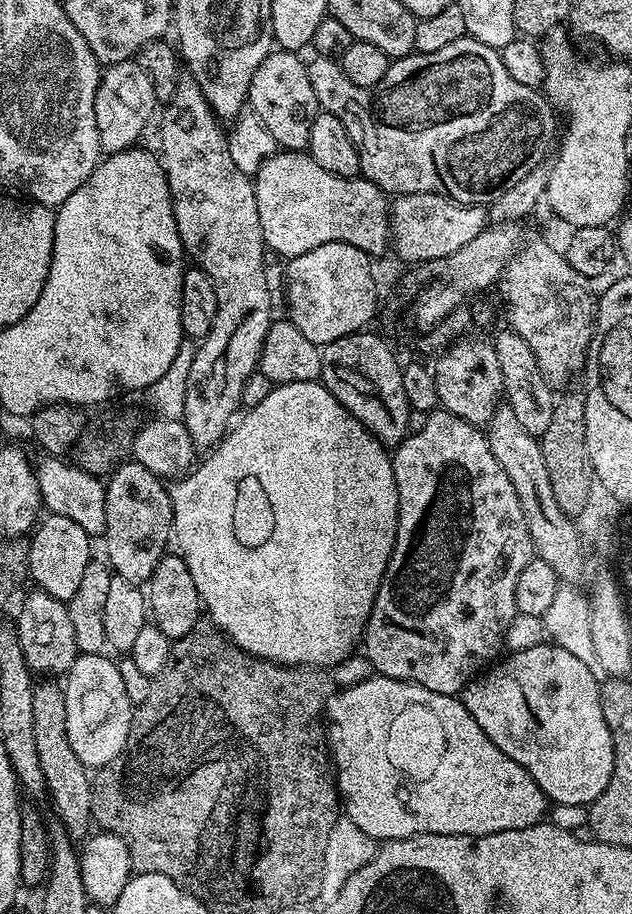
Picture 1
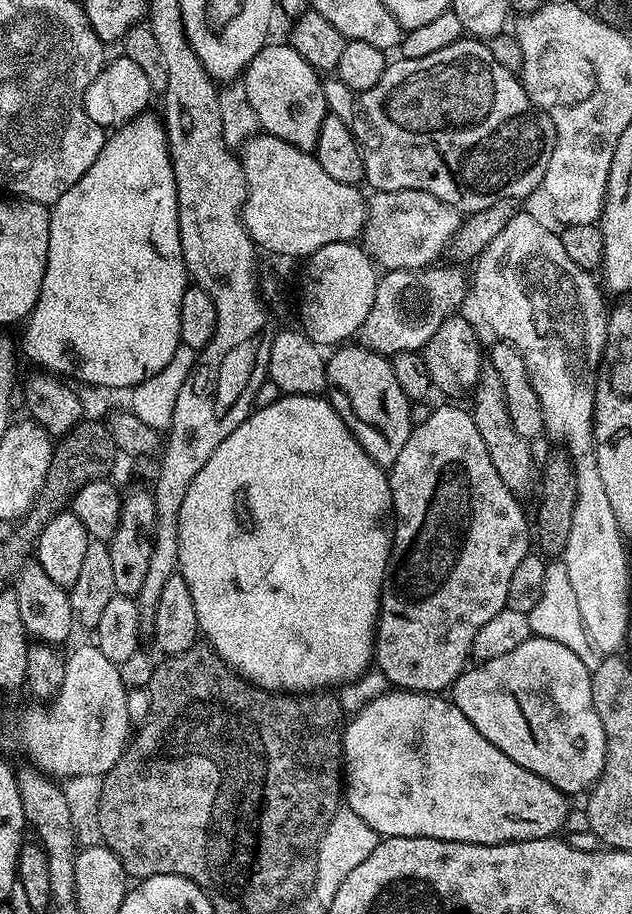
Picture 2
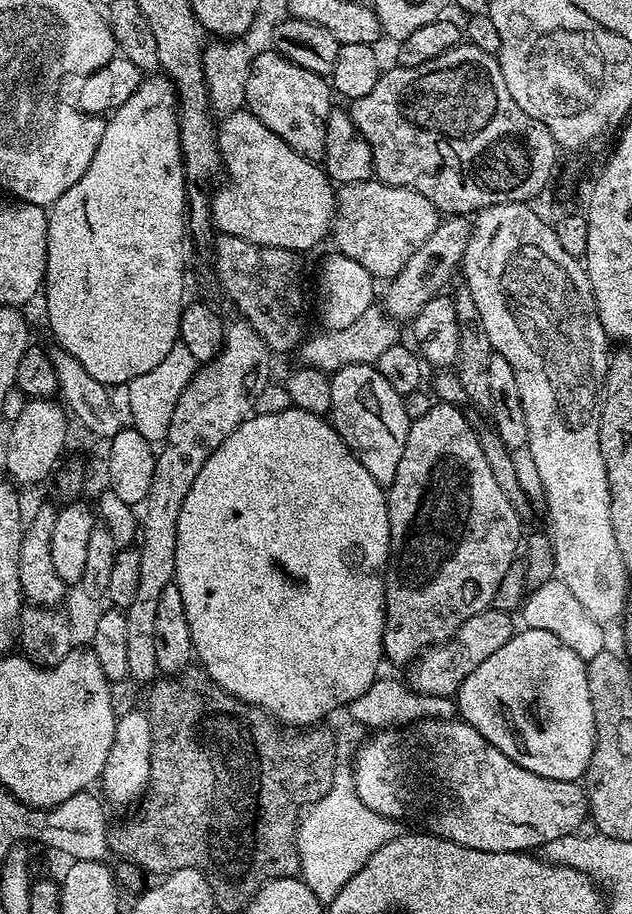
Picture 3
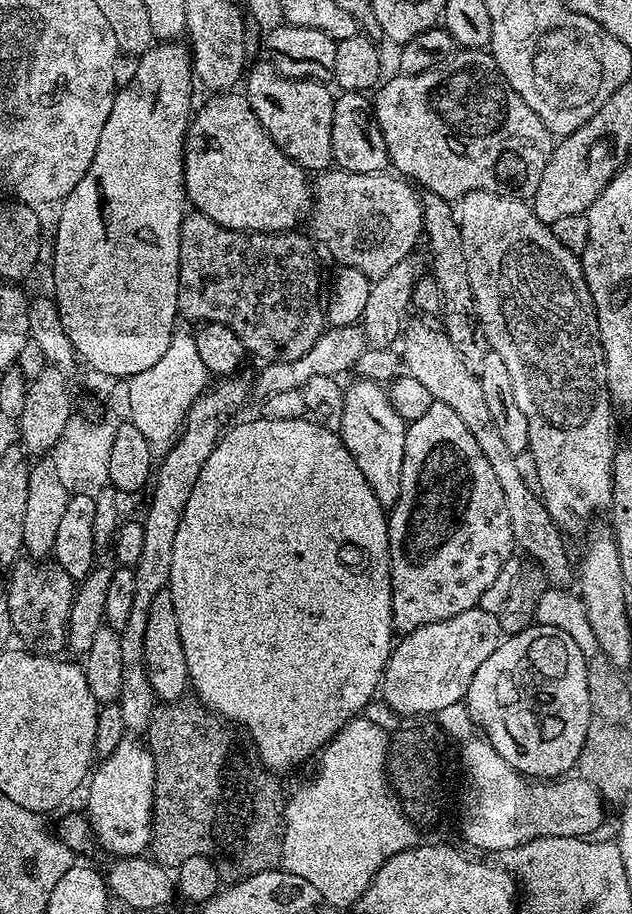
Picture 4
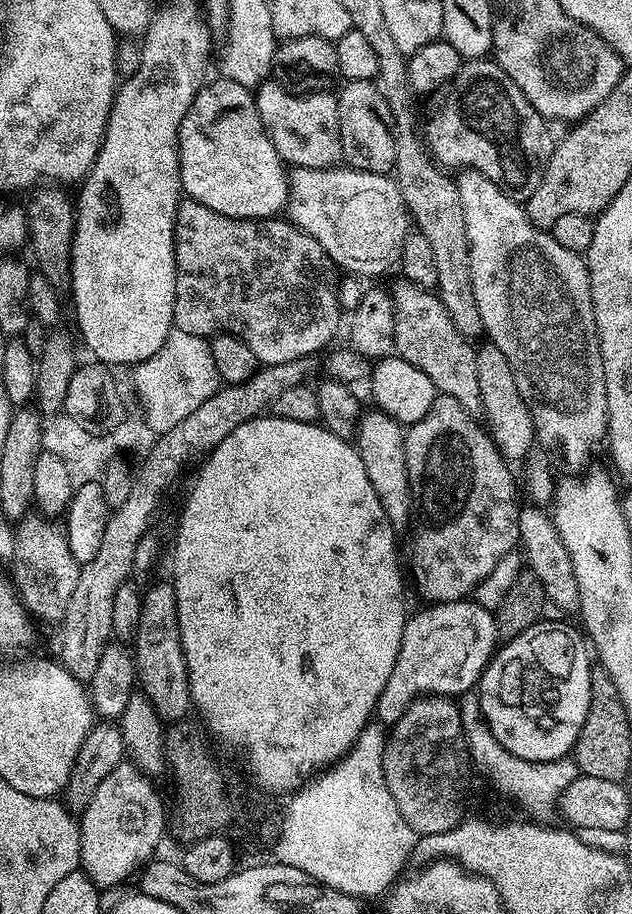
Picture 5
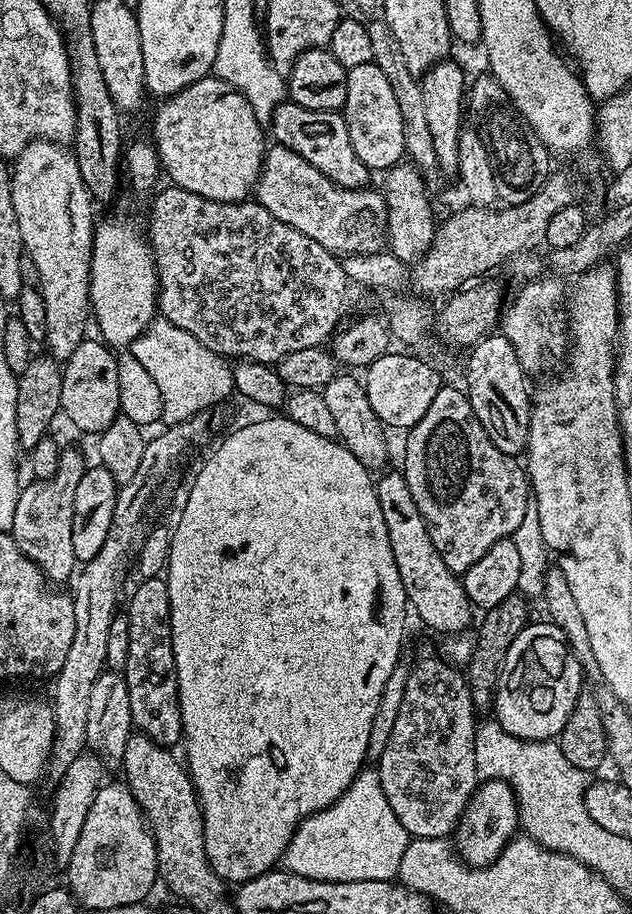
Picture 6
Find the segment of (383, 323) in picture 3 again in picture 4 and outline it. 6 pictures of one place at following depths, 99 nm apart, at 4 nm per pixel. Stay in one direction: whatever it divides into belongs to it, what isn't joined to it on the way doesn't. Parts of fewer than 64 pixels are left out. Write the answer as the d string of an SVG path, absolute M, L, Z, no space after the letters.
M354 324L338 326L337 328L325 327L323 334L318 338L318 342L314 342L314 346L310 346L310 350L306 354L302 354L302 358L294 358L286 362L274 360L265 363L264 369L260 372L260 377L254 380L251 385L251 395L254 394L256 398L263 398L285 390L301 389L306 382L310 382L310 378L318 378L319 376L343 377L343 372L351 373L353 371L358 358L362 358L365 347L363 327Z

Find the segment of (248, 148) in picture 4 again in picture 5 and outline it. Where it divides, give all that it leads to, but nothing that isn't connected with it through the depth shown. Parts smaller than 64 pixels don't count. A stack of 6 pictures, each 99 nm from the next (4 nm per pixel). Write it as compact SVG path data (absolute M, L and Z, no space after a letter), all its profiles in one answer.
M216 78L216 81L205 83L194 98L186 118L182 118L180 127L180 186L183 195L189 200L202 202L202 206L210 206L210 210L218 210L218 214L226 214L239 220L267 220L285 211L288 203L288 175L285 165L280 159L278 150L274 150L274 142L268 136L268 129L262 126L262 118L258 118L258 106L255 95L249 89L238 86L238 82Z

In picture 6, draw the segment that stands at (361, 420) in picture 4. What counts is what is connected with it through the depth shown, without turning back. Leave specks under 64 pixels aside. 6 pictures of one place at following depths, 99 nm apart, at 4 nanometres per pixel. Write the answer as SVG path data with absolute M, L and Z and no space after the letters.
M403 471L387 472L383 473L385 476L381 480L379 477L375 481L376 497L382 510L382 522L386 522L390 550L394 550L396 572L402 574L402 586L408 595L411 611L415 619L417 616L426 627L436 632L463 633L474 615L464 581L446 566L446 562L442 562L442 554L438 554L434 542L430 542L426 522L414 502L414 494L410 494L410 486L406 486Z

